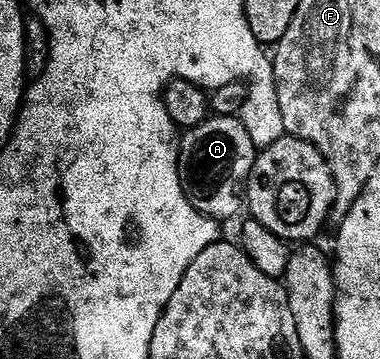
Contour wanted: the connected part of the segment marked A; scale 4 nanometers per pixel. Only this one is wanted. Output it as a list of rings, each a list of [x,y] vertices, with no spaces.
[[[212,115],[195,128],[186,129],[179,142],[179,177],[185,198],[202,216],[226,222],[245,204],[247,179],[255,165],[257,149],[239,118]]]

